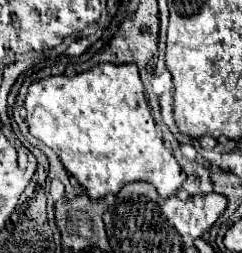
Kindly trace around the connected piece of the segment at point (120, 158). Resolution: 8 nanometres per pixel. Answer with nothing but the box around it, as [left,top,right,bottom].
[25,64,185,200]

